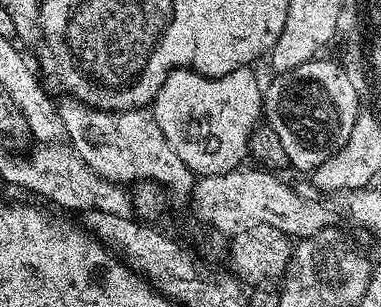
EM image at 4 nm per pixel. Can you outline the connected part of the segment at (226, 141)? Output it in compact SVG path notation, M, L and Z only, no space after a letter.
M190 68L175 70L157 92L153 103L153 117L165 140L169 140L173 152L181 156L192 174L227 174L230 170L240 169L244 165L243 157L248 157L251 134L263 118L263 90L255 78L255 70L251 68L240 68L220 78L207 78Z

